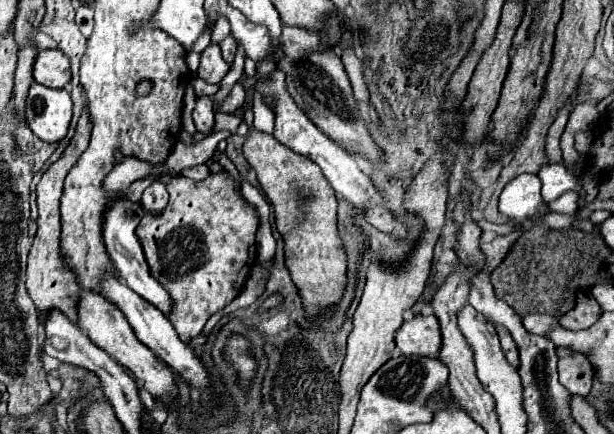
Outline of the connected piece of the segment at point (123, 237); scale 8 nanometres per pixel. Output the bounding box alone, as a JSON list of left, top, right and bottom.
[103,197,173,317]

